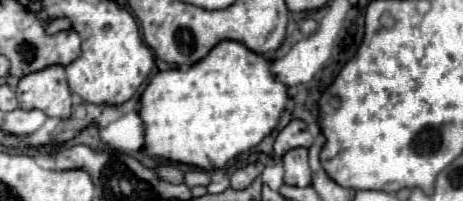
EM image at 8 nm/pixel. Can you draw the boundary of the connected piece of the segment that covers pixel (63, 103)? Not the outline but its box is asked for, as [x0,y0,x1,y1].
[18,65,72,119]

